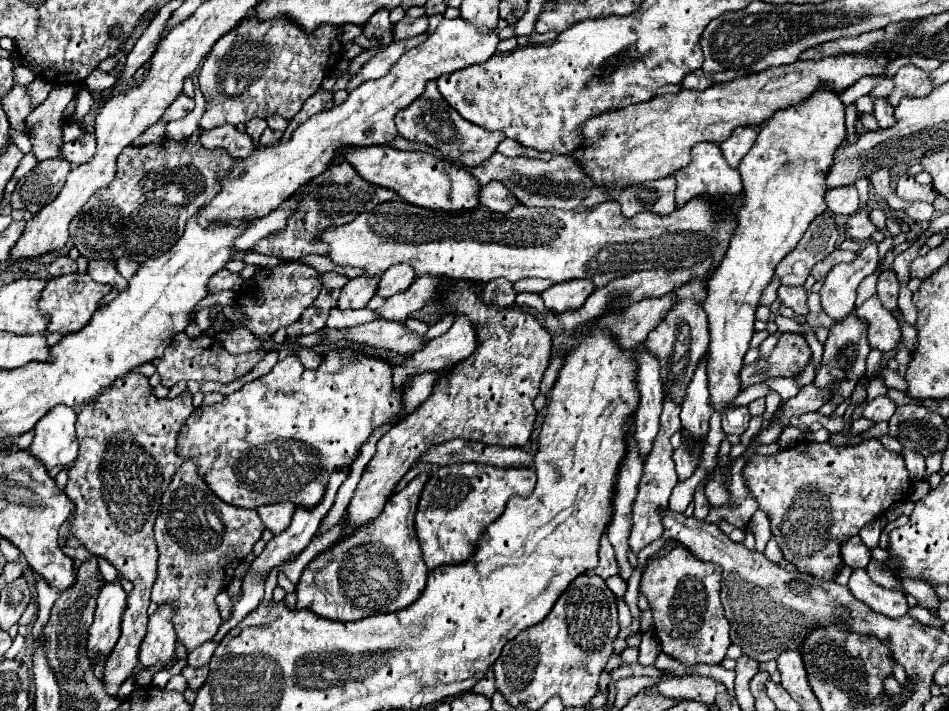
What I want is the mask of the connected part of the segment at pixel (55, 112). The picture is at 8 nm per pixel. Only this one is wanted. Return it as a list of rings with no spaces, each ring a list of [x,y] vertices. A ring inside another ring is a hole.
[[[57,84],[49,92],[47,100],[39,104],[27,116],[25,134],[31,140],[33,154],[39,162],[49,158],[61,158],[63,146],[63,112],[73,100],[75,88],[71,84]]]

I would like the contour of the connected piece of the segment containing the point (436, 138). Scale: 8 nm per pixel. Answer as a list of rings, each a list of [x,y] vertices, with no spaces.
[[[427,82],[425,92],[411,102],[407,108],[399,110],[395,114],[395,124],[401,136],[405,136],[411,142],[427,142],[433,148],[443,150],[443,154],[447,154],[453,162],[461,162],[465,168],[473,168],[479,166],[487,156],[491,156],[497,148],[497,144],[505,138],[503,132],[489,132],[483,130],[481,126],[461,118],[459,112],[455,112],[439,94],[435,82]]]

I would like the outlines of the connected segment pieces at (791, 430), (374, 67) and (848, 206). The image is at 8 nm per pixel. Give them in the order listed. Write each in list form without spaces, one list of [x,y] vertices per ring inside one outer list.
[[[787,426],[787,428],[781,432],[781,436],[779,436],[777,442],[779,442],[781,448],[791,448],[791,446],[795,446],[801,438],[803,438],[803,434],[801,434],[799,428],[795,428],[795,426]]]
[[[425,32],[425,34],[417,36],[417,38],[407,38],[407,40],[391,42],[387,48],[383,48],[377,56],[373,56],[373,58],[349,80],[347,92],[353,92],[359,84],[363,84],[363,82],[367,82],[367,80],[375,80],[375,78],[385,76],[385,74],[393,68],[393,64],[405,54],[405,50],[409,50],[409,48],[421,44],[427,36],[429,36],[429,34]]]
[[[833,188],[827,190],[825,194],[827,200],[827,210],[833,214],[843,214],[843,216],[851,216],[859,210],[859,196],[857,196],[857,188]]]

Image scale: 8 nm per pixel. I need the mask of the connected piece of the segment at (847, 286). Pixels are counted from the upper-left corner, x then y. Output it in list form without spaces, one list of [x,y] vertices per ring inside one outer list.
[[[869,244],[857,254],[853,262],[837,264],[835,268],[831,268],[819,292],[825,314],[829,314],[835,320],[843,320],[853,310],[859,282],[865,276],[873,274],[877,266],[879,266],[877,244]]]

